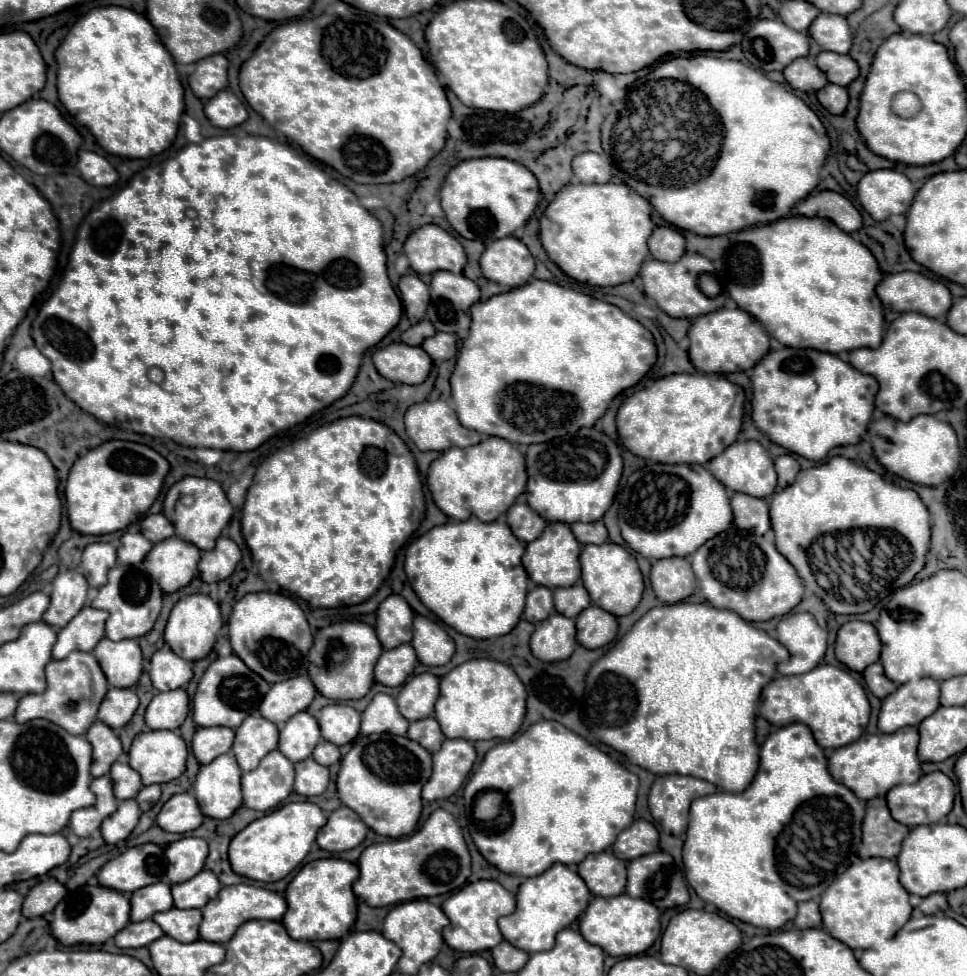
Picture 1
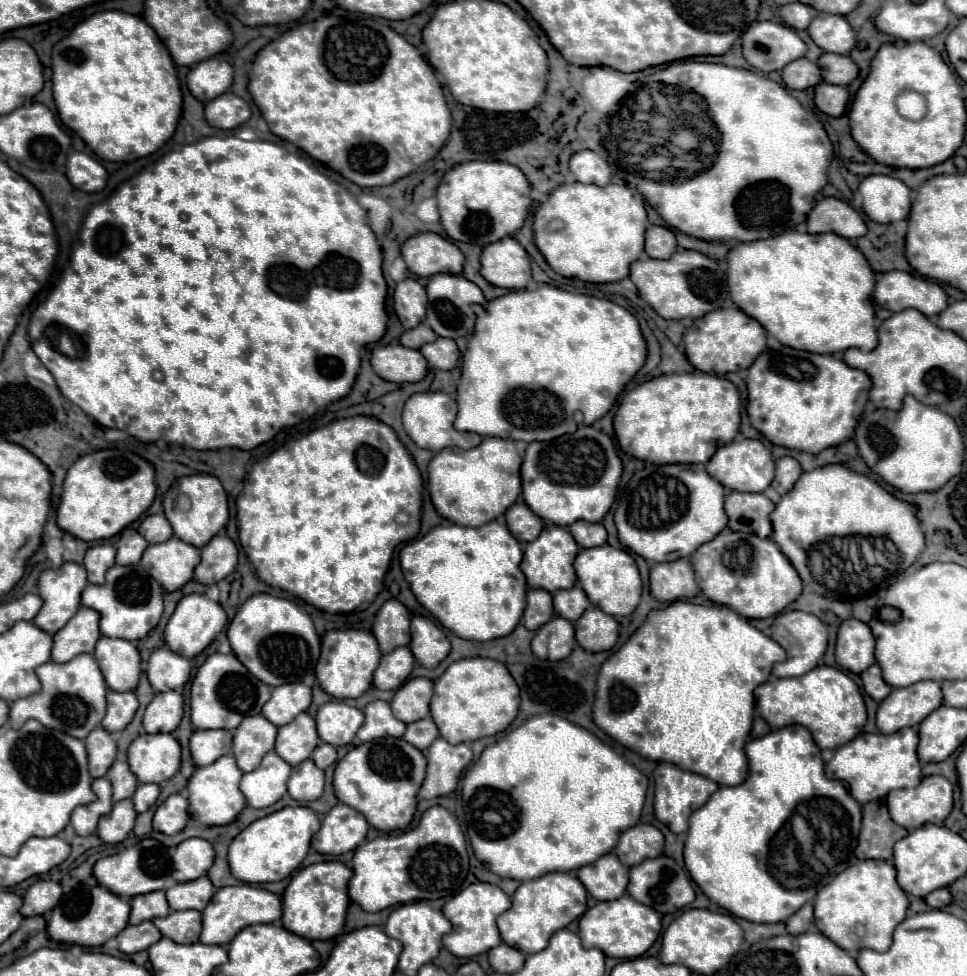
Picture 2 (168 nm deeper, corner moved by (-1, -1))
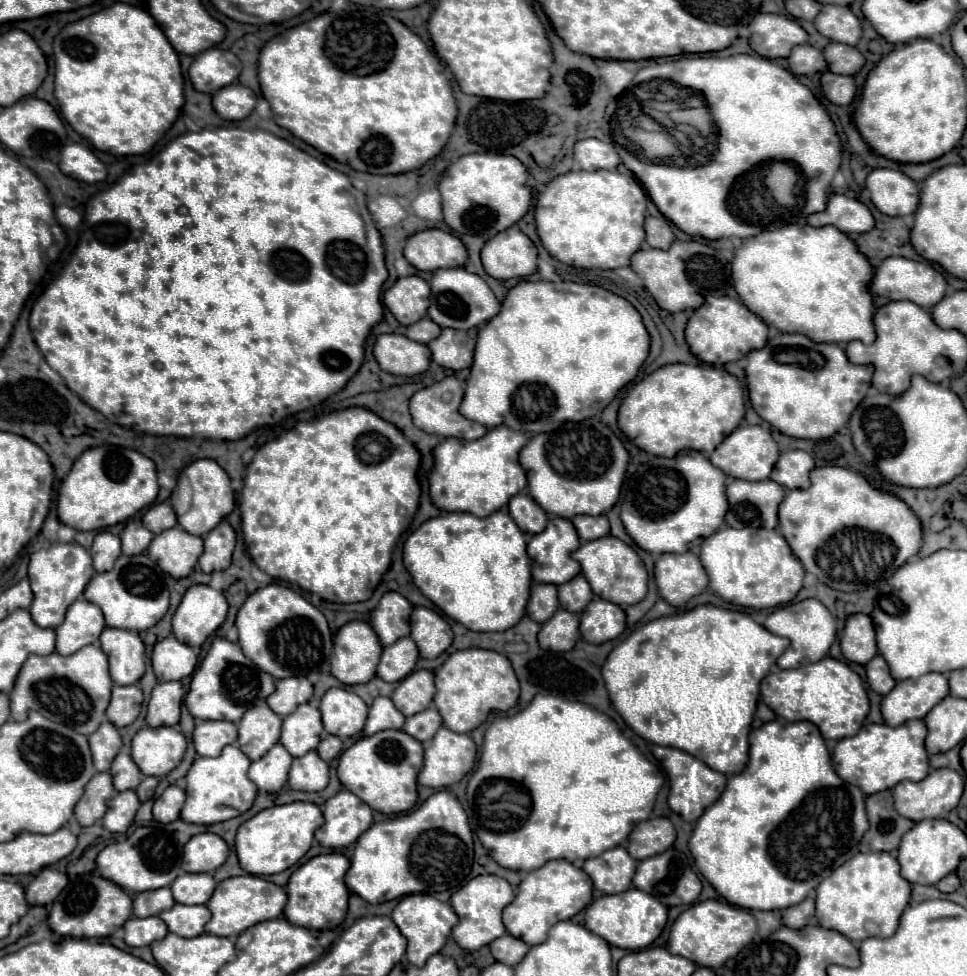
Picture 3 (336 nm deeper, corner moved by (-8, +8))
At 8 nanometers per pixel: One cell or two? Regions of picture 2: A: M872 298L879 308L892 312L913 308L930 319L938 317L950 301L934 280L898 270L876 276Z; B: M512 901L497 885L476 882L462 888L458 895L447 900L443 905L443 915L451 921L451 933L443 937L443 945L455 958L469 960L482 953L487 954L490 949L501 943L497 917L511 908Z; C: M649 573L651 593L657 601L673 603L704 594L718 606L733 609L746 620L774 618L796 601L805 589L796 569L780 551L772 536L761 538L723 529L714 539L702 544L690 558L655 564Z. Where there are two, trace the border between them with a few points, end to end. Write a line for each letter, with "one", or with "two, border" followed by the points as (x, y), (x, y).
A: one
B: one
C: two, border (689, 558), (696, 583), (701, 592)

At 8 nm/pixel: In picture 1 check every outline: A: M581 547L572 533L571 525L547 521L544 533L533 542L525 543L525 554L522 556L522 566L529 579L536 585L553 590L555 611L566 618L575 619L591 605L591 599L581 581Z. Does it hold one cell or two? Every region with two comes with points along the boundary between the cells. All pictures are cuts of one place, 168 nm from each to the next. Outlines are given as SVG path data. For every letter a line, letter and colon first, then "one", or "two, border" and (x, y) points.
A: two, border (580, 579), (571, 585), (552, 589)

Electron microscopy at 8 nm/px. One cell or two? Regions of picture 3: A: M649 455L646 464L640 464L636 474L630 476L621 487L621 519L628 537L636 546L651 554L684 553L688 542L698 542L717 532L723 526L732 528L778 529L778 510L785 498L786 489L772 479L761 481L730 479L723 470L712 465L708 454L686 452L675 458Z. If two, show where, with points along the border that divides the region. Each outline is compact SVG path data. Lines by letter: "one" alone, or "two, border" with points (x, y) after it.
A: two, border (728, 479), (725, 487), (725, 496), (728, 502), (728, 509), (724, 517), (725, 525)

